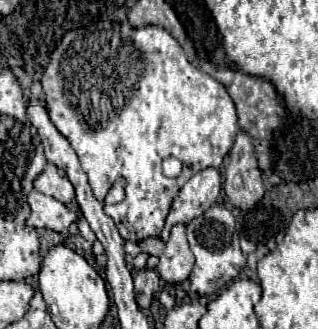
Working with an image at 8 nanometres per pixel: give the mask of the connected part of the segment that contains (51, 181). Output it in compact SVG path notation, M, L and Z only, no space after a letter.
M49 162L45 166L45 170L35 178L33 186L35 186L35 190L39 190L39 192L43 192L47 196L53 196L55 200L67 204L69 208L77 208L73 186L65 176L57 174L57 166L55 164Z

